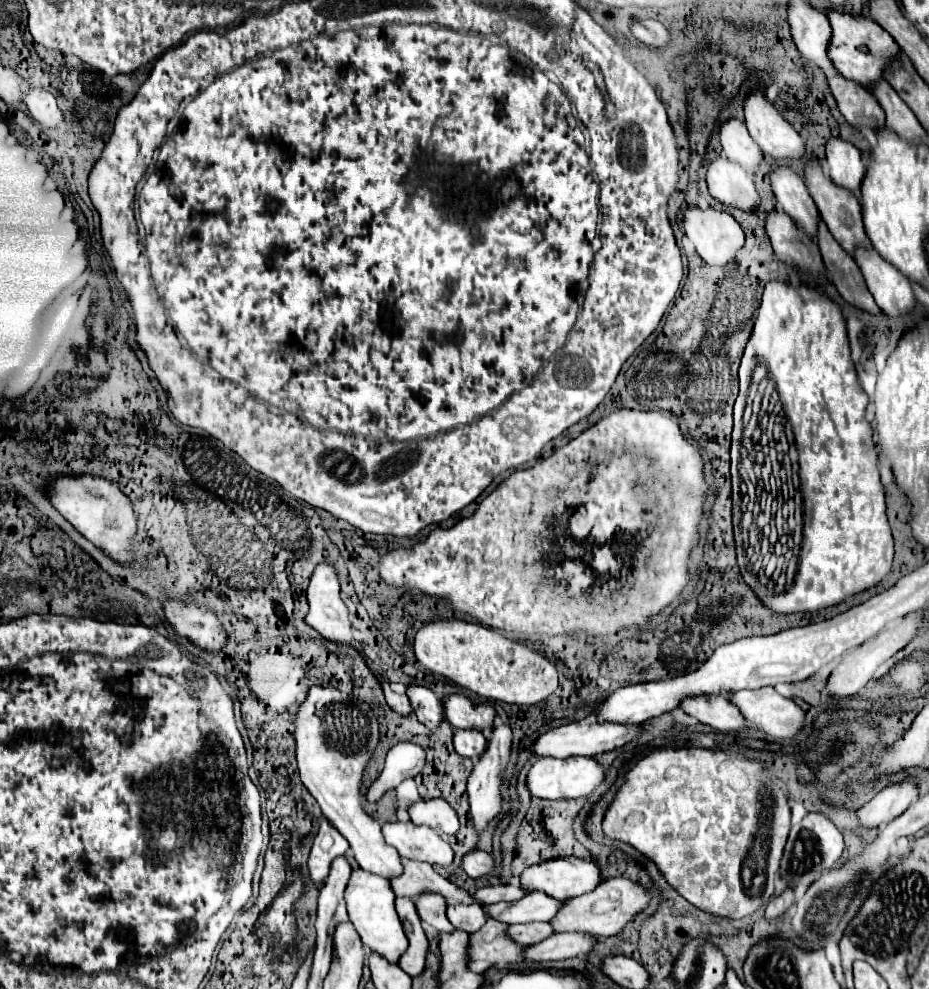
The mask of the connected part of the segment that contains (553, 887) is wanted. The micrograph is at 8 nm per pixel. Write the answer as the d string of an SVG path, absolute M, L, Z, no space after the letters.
M552 859L522 871L520 885L526 891L544 891L552 899L572 899L592 891L602 881L600 869L592 859Z

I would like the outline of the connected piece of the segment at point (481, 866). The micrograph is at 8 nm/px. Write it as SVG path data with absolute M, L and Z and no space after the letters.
M474 849L474 851L470 851L462 857L462 869L474 879L482 877L482 875L488 875L492 871L492 867L494 867L492 855L486 853L486 851Z

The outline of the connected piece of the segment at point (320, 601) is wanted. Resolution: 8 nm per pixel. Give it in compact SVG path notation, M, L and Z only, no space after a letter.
M318 565L308 587L310 611L306 623L324 639L342 645L342 625L348 619L348 607L340 599L340 583L332 565Z

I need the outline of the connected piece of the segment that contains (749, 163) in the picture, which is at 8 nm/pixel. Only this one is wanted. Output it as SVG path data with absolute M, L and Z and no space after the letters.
M728 119L720 123L718 133L726 157L740 163L748 171L748 175L754 175L758 169L758 161L762 159L762 151L750 137L744 119Z

